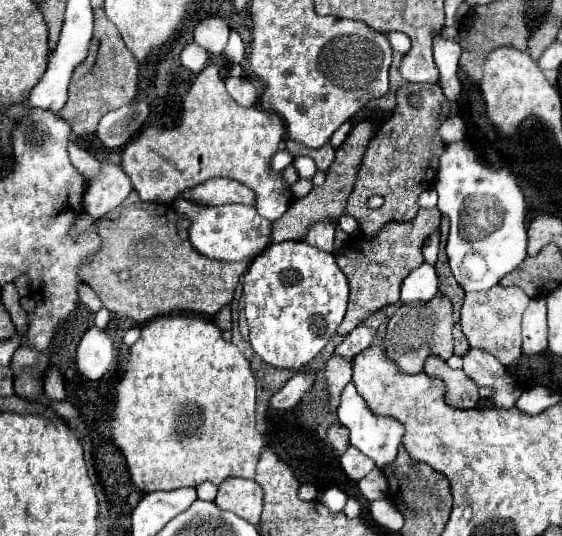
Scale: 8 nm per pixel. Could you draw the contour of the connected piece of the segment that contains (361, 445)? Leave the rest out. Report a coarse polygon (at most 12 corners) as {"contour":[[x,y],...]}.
{"contour":[[354,384],[340,394],[338,420],[350,444],[378,468],[394,462],[404,426],[370,412]]}

